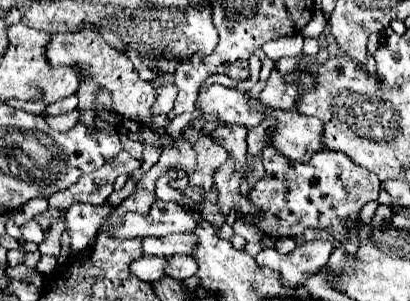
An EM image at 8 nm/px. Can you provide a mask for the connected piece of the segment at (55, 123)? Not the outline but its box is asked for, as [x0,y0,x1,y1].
[47,110,81,132]

